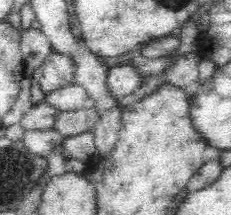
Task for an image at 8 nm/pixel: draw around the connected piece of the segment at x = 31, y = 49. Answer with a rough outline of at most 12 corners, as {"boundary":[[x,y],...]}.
{"boundary":[[41,28],[19,33],[25,74],[31,77],[51,54]]}

